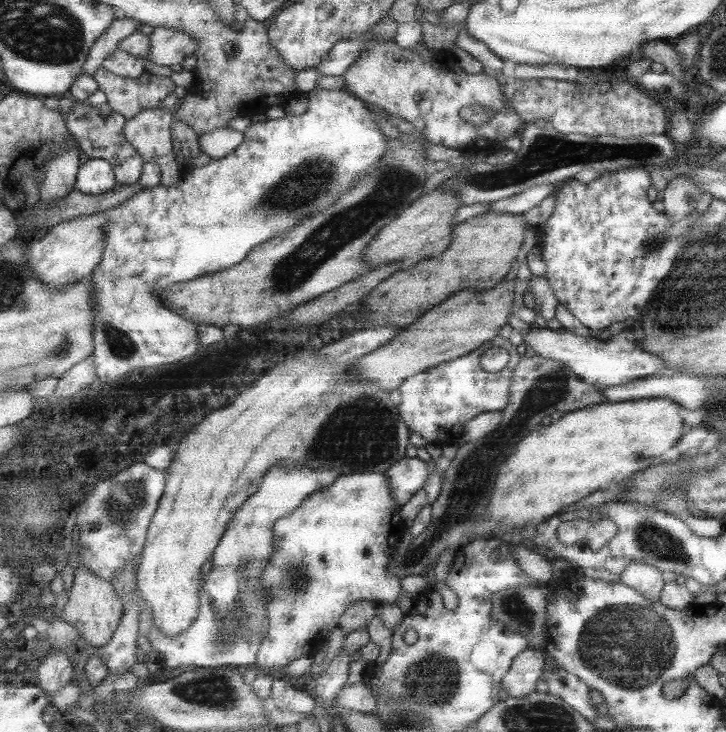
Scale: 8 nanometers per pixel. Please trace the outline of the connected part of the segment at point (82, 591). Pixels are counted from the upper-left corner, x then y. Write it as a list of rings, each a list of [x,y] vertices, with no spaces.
[[[80,565],[75,573],[75,582],[69,599],[69,604],[61,613],[61,617],[78,630],[80,636],[92,646],[91,648],[101,649],[112,642],[125,616],[125,605],[114,583],[100,577],[90,567]]]

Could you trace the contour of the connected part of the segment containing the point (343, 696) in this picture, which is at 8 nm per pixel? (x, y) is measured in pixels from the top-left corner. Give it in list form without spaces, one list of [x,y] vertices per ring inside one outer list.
[[[365,679],[359,683],[348,683],[340,691],[339,702],[336,705],[339,712],[336,713],[336,716],[342,716],[344,710],[376,714],[378,707],[380,707],[380,702],[376,698],[376,693]]]

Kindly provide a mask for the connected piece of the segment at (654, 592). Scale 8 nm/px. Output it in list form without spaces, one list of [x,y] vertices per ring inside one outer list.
[[[630,562],[620,572],[619,577],[620,583],[637,590],[645,600],[659,601],[665,582],[658,568],[642,564],[642,562]]]

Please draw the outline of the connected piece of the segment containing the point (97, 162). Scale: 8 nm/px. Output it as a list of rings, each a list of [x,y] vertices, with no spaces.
[[[103,158],[89,159],[82,165],[76,189],[88,195],[101,195],[118,185],[114,165]]]

